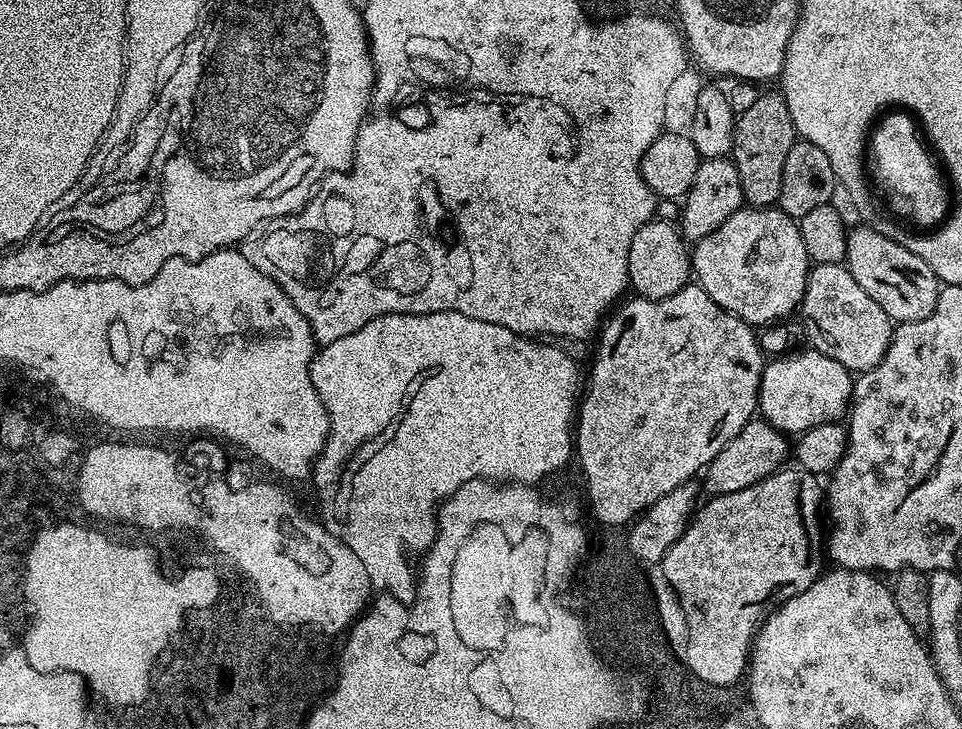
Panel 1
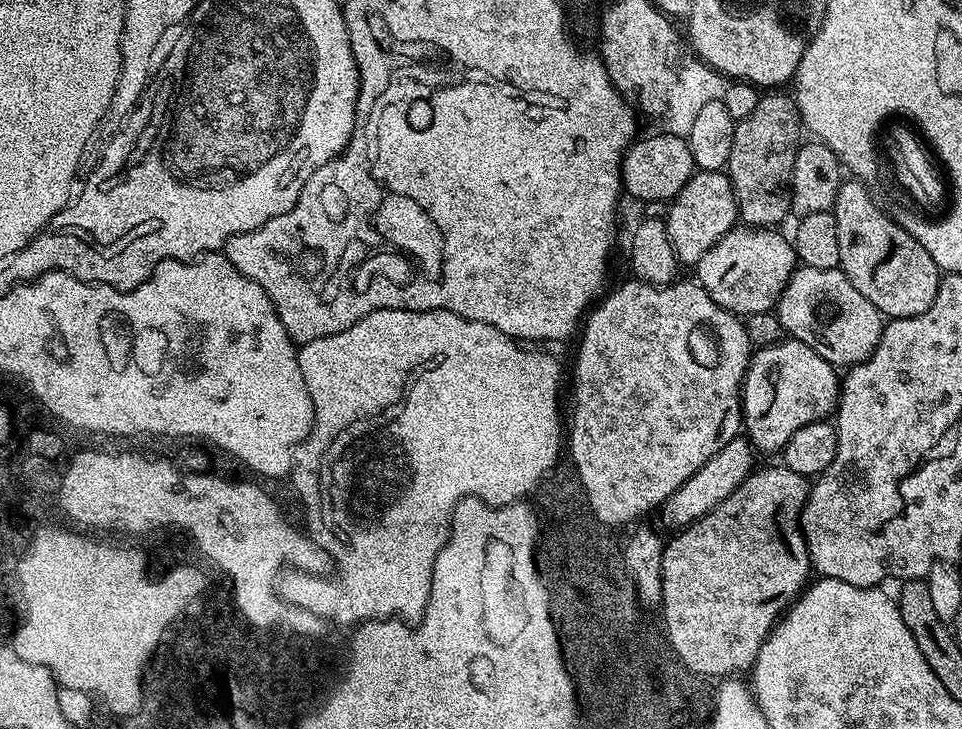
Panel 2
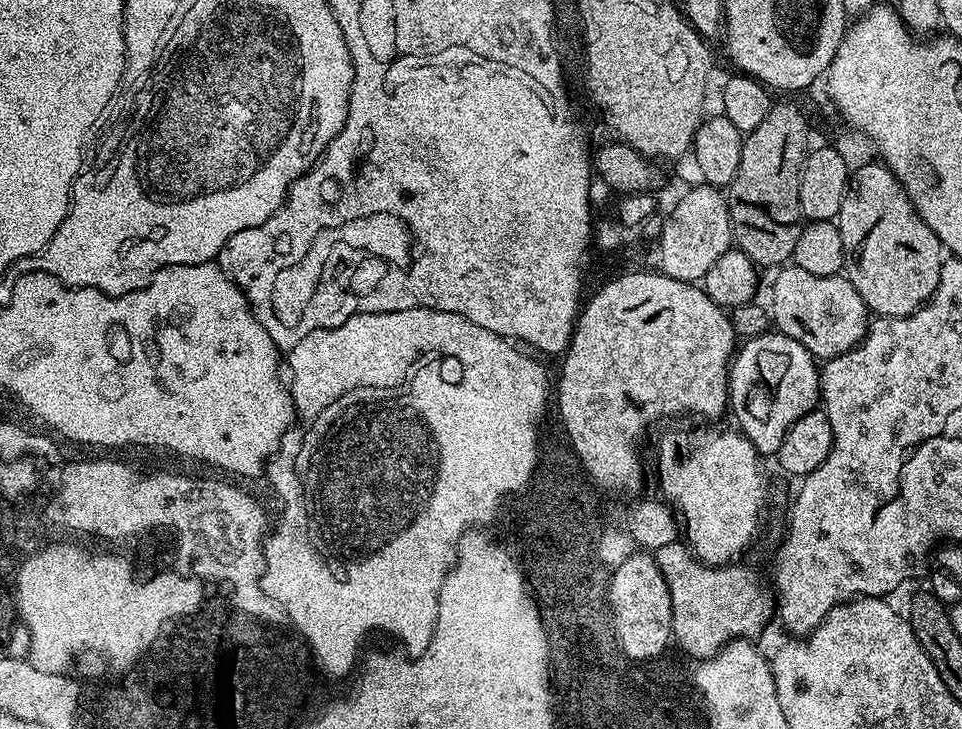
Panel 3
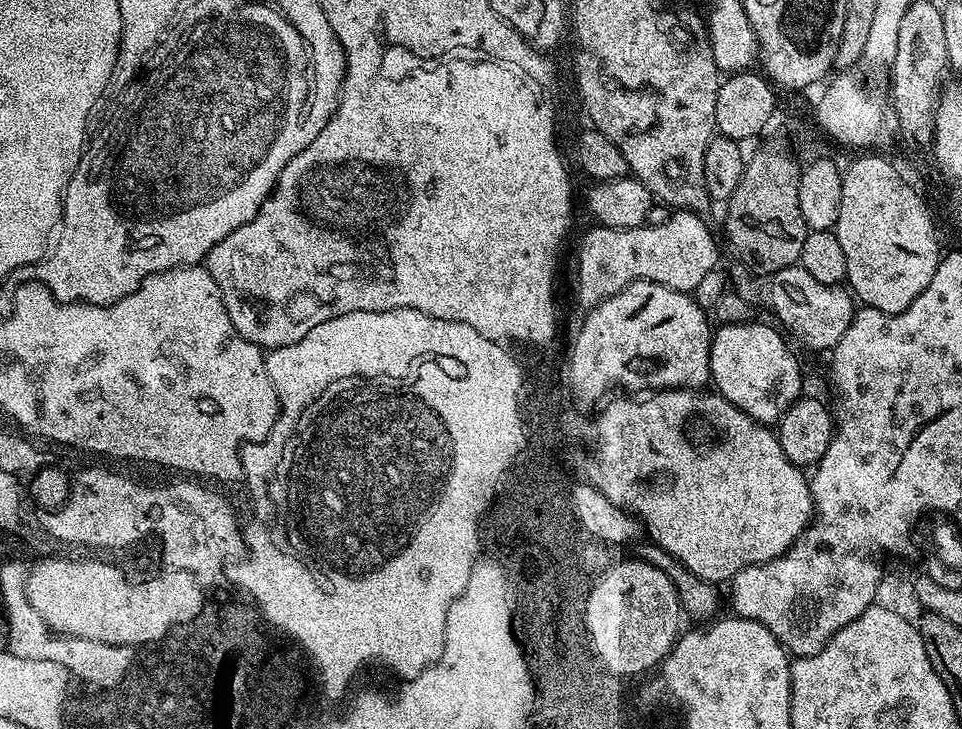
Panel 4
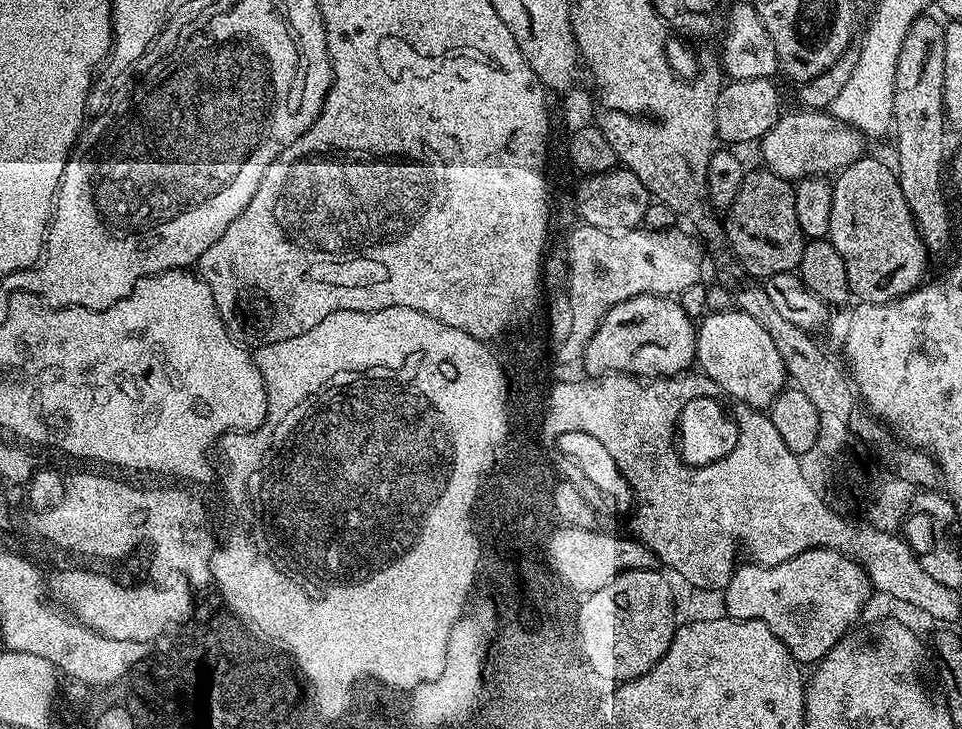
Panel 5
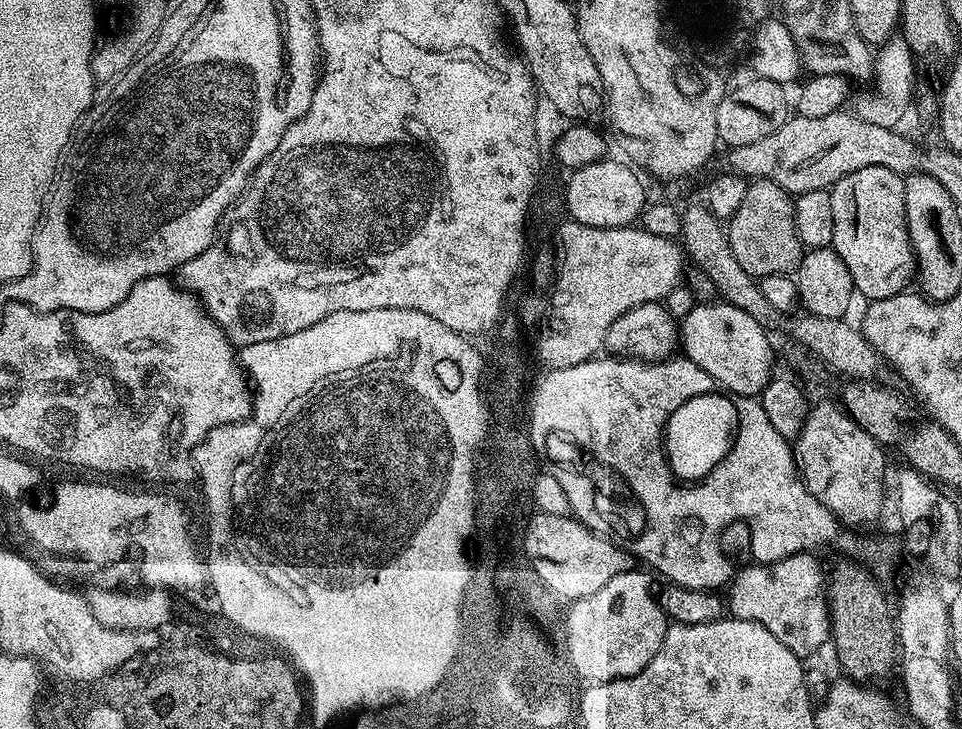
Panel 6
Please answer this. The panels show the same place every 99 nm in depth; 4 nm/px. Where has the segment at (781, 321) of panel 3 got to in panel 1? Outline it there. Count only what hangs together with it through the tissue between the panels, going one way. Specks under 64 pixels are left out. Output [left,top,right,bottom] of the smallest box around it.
[798,264,894,374]

